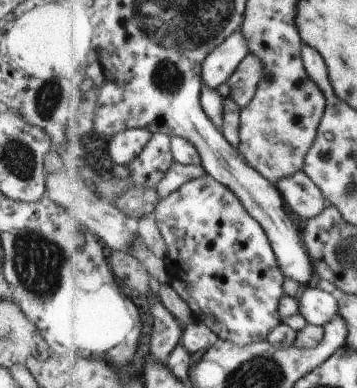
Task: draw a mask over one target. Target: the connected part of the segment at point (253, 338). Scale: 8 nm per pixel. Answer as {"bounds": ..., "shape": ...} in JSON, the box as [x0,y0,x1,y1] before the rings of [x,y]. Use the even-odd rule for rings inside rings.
{"bounds":[155,173,287,345],"shape":[[[207,173],[201,178],[188,182],[184,187],[181,187],[179,191],[175,191],[171,196],[163,199],[158,206],[155,219],[169,243],[181,244],[181,250],[177,250],[177,252],[179,252],[179,260],[177,260],[177,262],[183,262],[181,272],[183,272],[183,268],[185,268],[187,276],[175,278],[175,280],[170,281],[170,284],[181,298],[189,304],[196,320],[207,323],[221,339],[233,341],[238,345],[252,345],[269,340],[272,332],[283,322],[284,316],[282,315],[281,309],[283,298],[286,295],[285,280],[287,280],[287,274],[284,269],[281,268],[280,258],[277,256],[276,249],[273,248],[272,240],[269,238],[266,228],[248,211],[241,197],[237,196],[237,193],[232,188],[229,188],[220,180],[217,180],[217,177]]]}

